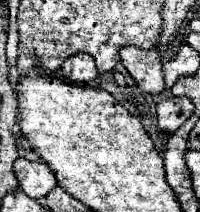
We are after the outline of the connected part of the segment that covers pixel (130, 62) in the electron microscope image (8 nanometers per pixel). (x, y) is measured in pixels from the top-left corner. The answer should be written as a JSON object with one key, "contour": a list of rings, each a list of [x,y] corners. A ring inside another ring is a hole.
{"contour":[[[124,46],[120,50],[120,60],[144,92],[158,94],[164,90],[162,62],[160,62],[160,54],[156,48],[144,50],[136,46]]]}

